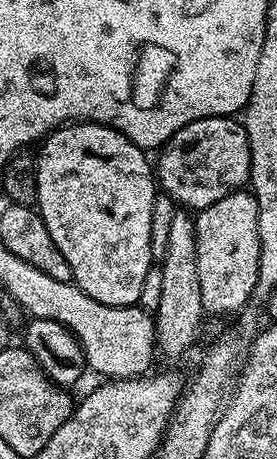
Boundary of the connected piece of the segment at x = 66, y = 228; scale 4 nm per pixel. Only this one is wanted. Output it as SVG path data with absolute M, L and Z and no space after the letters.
M70 122L50 132L40 145L41 153L36 153L35 167L37 169L37 202L36 211L40 212L43 222L47 226L47 234L51 234L51 242L59 246L59 254L67 258L67 266L71 266L72 283L83 289L95 302L103 302L107 306L128 308L136 305L141 298L143 278L147 278L147 270L154 267L155 261L151 254L151 206L155 202L159 191L158 181L155 179L155 168L148 160L146 149L133 144L121 132L116 132L107 124L92 122Z

